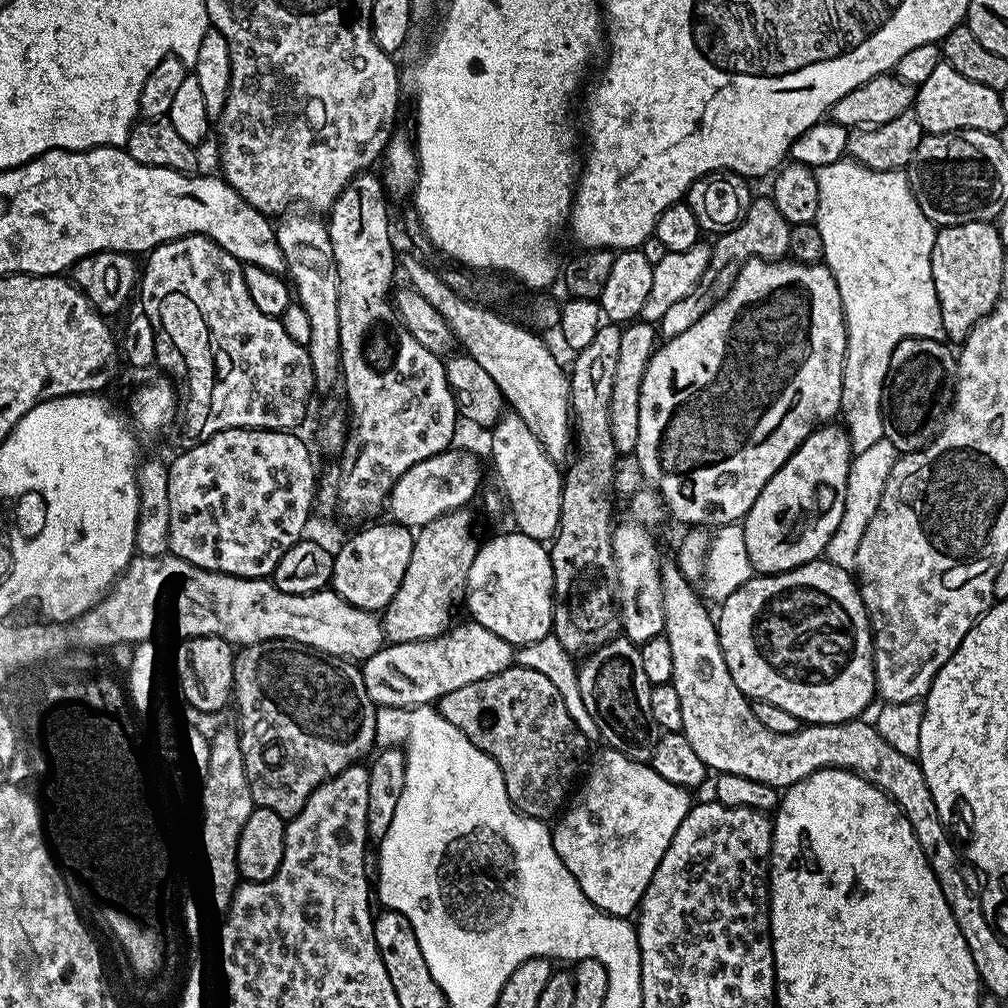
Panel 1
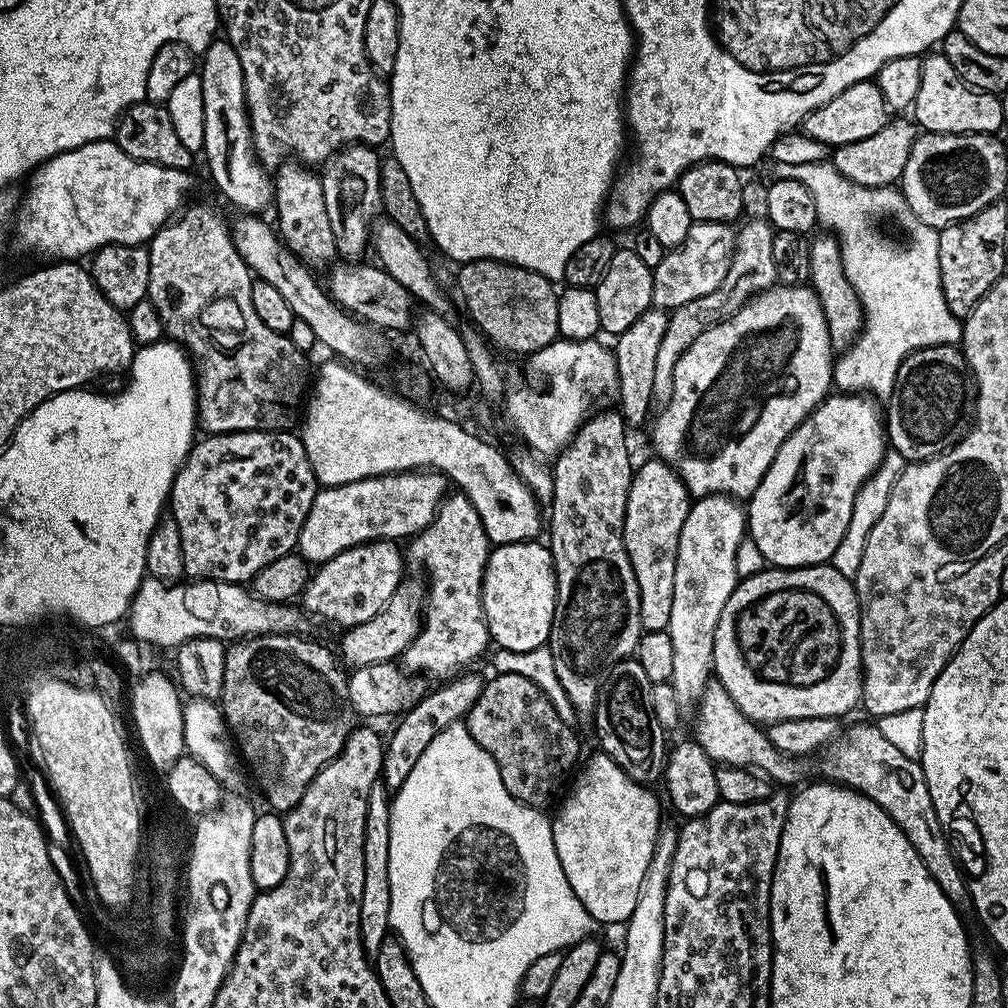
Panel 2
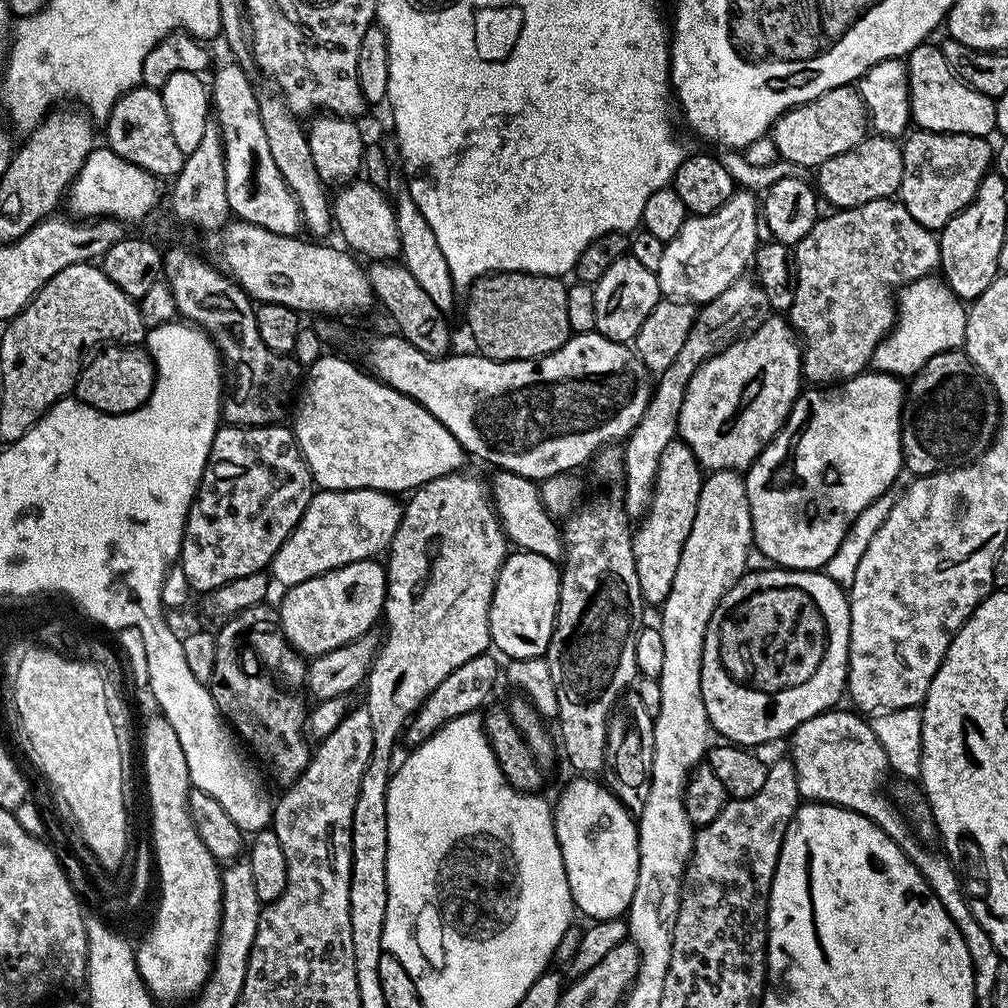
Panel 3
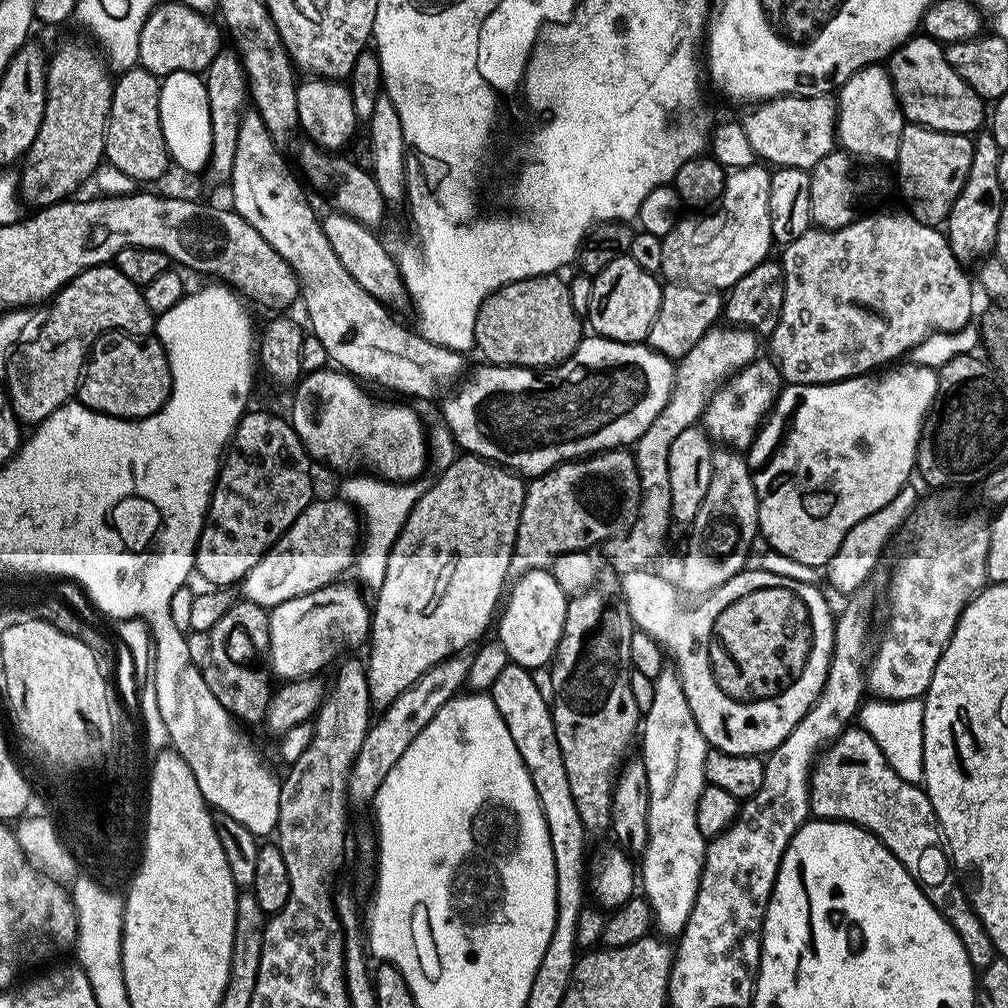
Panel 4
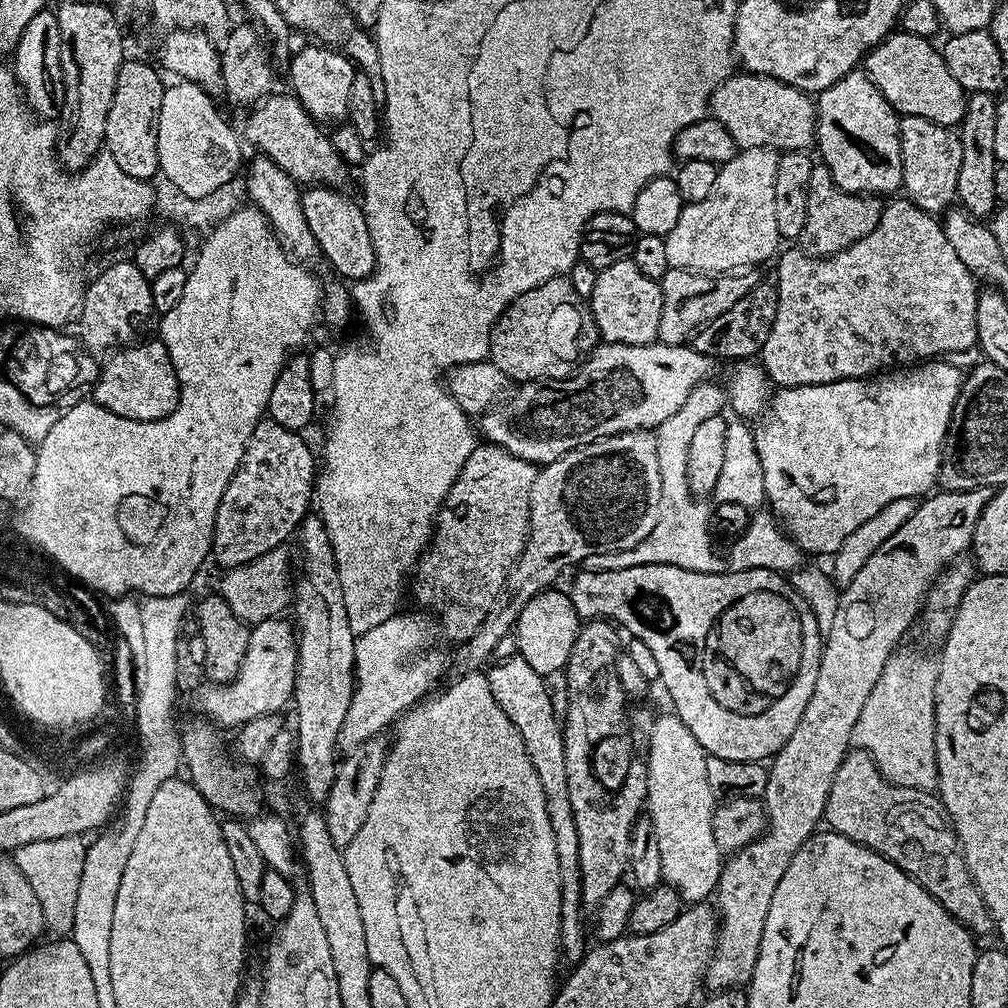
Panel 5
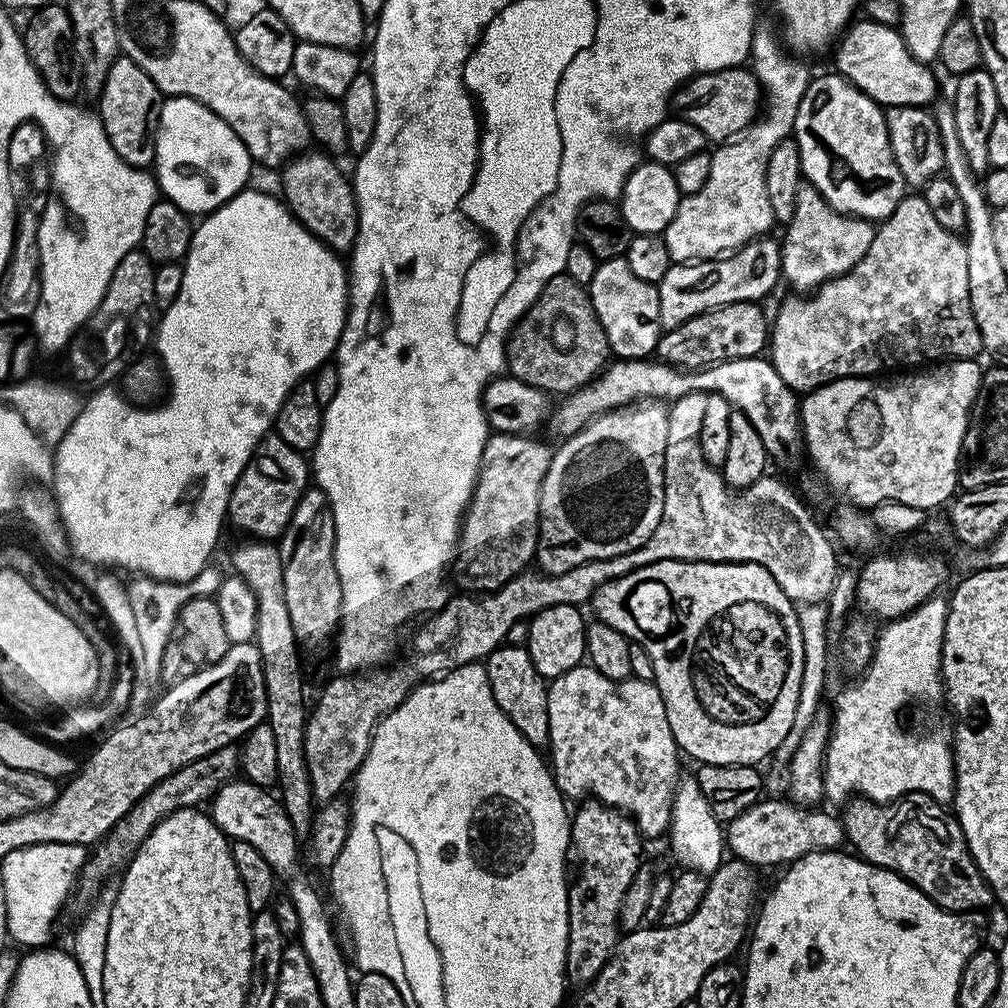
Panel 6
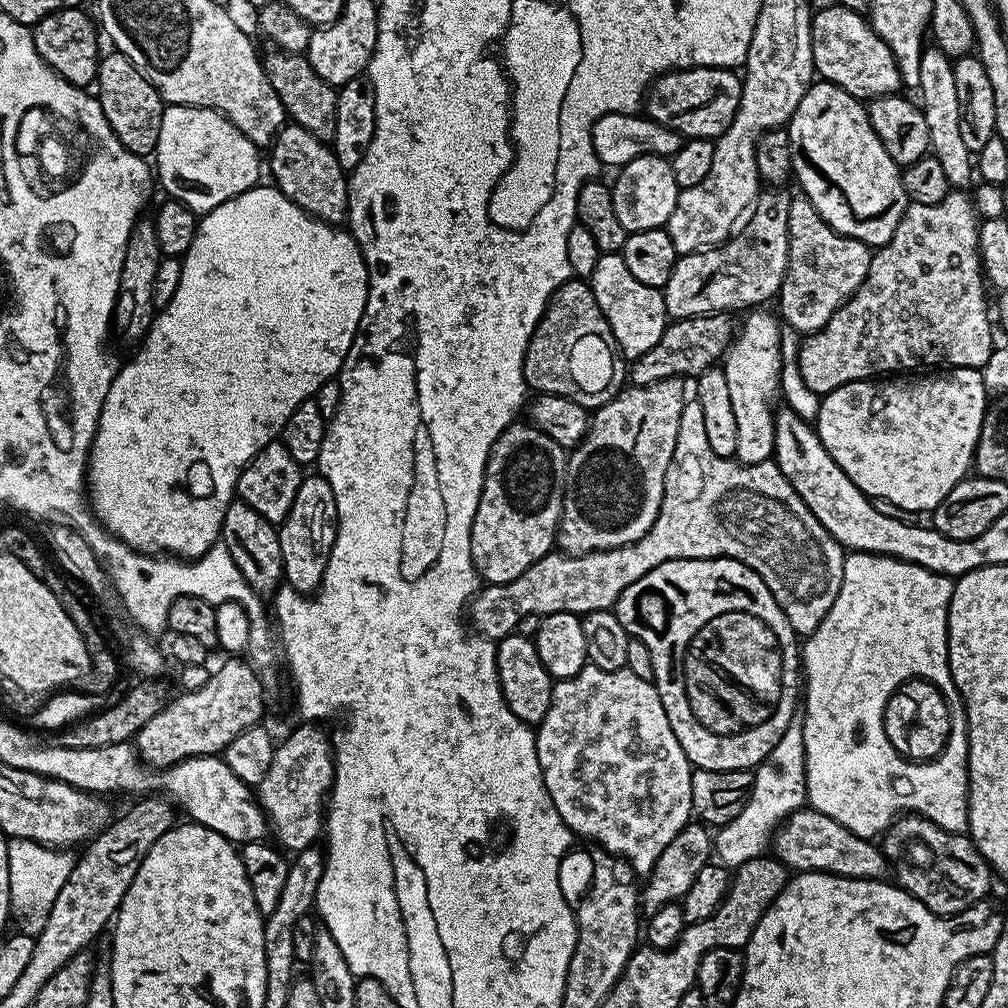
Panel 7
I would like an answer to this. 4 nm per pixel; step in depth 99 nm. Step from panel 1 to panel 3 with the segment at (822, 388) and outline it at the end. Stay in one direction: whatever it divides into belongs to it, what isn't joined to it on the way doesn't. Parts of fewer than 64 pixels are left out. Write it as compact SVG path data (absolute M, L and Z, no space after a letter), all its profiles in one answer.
M772 319L776 320L757 323L751 332L711 356L706 363L700 364L686 386L678 436L690 446L701 469L708 472L734 472L749 468L760 456L760 451L776 437L790 414L792 404L801 394L801 341L787 319Z

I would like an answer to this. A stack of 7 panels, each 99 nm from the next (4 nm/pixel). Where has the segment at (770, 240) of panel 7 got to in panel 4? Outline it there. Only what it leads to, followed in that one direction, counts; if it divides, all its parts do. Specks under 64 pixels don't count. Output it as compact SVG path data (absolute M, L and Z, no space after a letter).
M665 283L660 293L660 309L654 318L654 326L650 326L650 334L646 343L655 352L661 352L673 362L679 362L683 356L690 354L690 350L694 350L694 342L698 342L698 338L702 338L702 334L706 334L706 330L710 330L721 319L721 316L722 296L719 291L694 284Z

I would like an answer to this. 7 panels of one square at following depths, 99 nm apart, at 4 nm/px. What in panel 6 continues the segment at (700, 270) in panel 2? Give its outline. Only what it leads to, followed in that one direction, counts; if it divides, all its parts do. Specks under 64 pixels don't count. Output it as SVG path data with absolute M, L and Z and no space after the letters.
M760 26L753 31L750 68L756 73L756 80L766 97L766 107L759 119L749 124L739 138L721 143L717 147L720 149L711 153L710 178L706 178L706 186L689 196L681 195L678 210L674 218L670 218L670 226L666 226L662 234L672 262L687 264L698 260L719 260L754 239L767 237L771 233L768 231L774 228L770 198L766 198L766 166L770 162L770 154L774 154L778 145L793 135L798 106L806 94L810 79L807 66L792 59L796 58L782 43L777 29L775 32L772 28Z

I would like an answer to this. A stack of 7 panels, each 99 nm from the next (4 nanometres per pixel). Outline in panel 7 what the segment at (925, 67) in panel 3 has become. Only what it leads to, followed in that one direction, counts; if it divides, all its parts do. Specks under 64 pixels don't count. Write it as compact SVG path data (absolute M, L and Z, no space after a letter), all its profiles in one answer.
M832 2L829 8L812 18L812 66L820 80L828 80L846 90L861 102L871 102L877 96L890 96L902 88L900 71L894 54L886 42L872 29L861 13Z

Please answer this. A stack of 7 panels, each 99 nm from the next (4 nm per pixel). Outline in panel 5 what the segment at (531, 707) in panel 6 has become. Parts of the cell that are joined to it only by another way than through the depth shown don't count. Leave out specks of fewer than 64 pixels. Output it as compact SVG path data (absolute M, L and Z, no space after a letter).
M518 654L511 655L512 656L506 657L505 660L497 659L495 663L487 669L486 675L490 682L490 694L494 694L494 702L498 702L498 706L502 710L502 714L506 714L506 718L510 718L510 722L514 726L514 730L518 730L518 738L522 738L522 746L530 758L530 766L534 768L534 774L537 775L537 780L542 788L544 806L546 808L546 814L548 815L550 830L554 836L554 854L558 856L558 878L560 879L560 947L558 952L562 957L563 963L565 960L565 962L568 963L568 966L575 966L579 960L584 957L584 953L586 951L586 943L584 944L584 915L586 915L586 909L582 903L582 874L580 873L580 867L578 866L578 834L576 827L574 826L574 810L570 810L570 790L566 790L566 750L564 749L564 730L562 727L562 720L558 715L558 708L555 708L555 706L552 705L552 696L548 693L547 686L544 685L547 684L545 677L540 676L538 674L538 670L534 670L534 666L530 666L530 662L526 662L526 658L522 658Z

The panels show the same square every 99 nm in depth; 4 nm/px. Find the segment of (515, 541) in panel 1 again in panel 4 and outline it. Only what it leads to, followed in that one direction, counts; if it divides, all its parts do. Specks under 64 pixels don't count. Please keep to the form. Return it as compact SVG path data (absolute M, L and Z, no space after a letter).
M543 568L530 570L511 581L506 599L498 612L498 639L502 646L506 646L506 654L511 663L533 670L545 667L551 661L566 626L569 599L562 586L554 582L551 571Z

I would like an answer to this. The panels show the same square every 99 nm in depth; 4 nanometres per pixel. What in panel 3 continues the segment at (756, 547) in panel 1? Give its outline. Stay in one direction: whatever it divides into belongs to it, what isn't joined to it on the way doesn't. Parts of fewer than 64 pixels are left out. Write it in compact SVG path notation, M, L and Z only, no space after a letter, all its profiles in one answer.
M865 370L860 375L837 383L835 386L812 386L809 389L809 392L808 389L801 391L776 437L760 451L760 456L746 469L744 476L744 489L748 495L748 505L752 515L752 539L755 547L760 548L762 554L766 554L766 558L773 565L802 572L820 570L827 566L830 558L834 558L834 550L838 550L838 546L842 546L842 538L846 538L854 518L858 518L858 514L862 514L862 510L866 510L866 506L870 506L870 502L874 502L881 494L889 491L893 487L892 483L895 482L896 475L902 472L900 413L904 411L906 395L905 385L897 377L888 376L884 372L875 370Z

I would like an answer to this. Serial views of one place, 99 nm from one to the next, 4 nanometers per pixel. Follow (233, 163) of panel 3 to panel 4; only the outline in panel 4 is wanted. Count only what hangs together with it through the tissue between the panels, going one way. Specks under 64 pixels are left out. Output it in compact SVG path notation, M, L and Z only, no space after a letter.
M255 110L245 111L238 126L230 204L296 271L298 292L308 311L307 327L311 335L322 342L329 361L337 369L361 382L381 384L392 392L417 396L420 400L447 397L465 375L465 353L438 346L419 331L403 328L392 320L393 313L385 305L366 294L366 290L346 274L342 262L338 262L338 254L334 254L330 246L330 238L326 238L321 217L316 217L308 201L309 193L301 177L288 169L280 152L283 151L274 142L270 130L266 130L266 122L262 122Z

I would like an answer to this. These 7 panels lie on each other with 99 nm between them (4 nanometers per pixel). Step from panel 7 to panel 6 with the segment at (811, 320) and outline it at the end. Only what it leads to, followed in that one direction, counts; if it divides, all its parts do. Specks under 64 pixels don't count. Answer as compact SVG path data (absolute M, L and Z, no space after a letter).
M804 182L801 183L798 190L798 202L794 202L794 216L783 229L784 240L782 239L782 247L780 250L780 271L783 279L788 280L789 289L795 290L800 294L808 294L820 287L820 285L838 278L842 274L846 274L854 266L858 266L858 262L862 262L866 250L870 250L870 242L874 242L876 237L877 225L871 220L863 220L857 216L847 216L838 210L834 210L834 206L830 206L830 202L826 202L826 198L822 198L822 194L814 185Z

